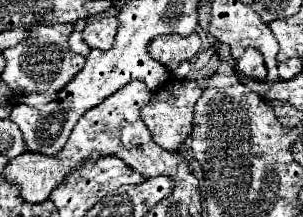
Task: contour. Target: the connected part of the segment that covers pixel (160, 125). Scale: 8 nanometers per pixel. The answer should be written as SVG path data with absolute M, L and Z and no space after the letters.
M171 78L163 86L159 86L153 92L153 98L141 108L141 120L147 124L153 140L161 148L175 152L191 136L191 132L193 132L193 106L201 94L203 94L203 88L199 86L197 80Z

